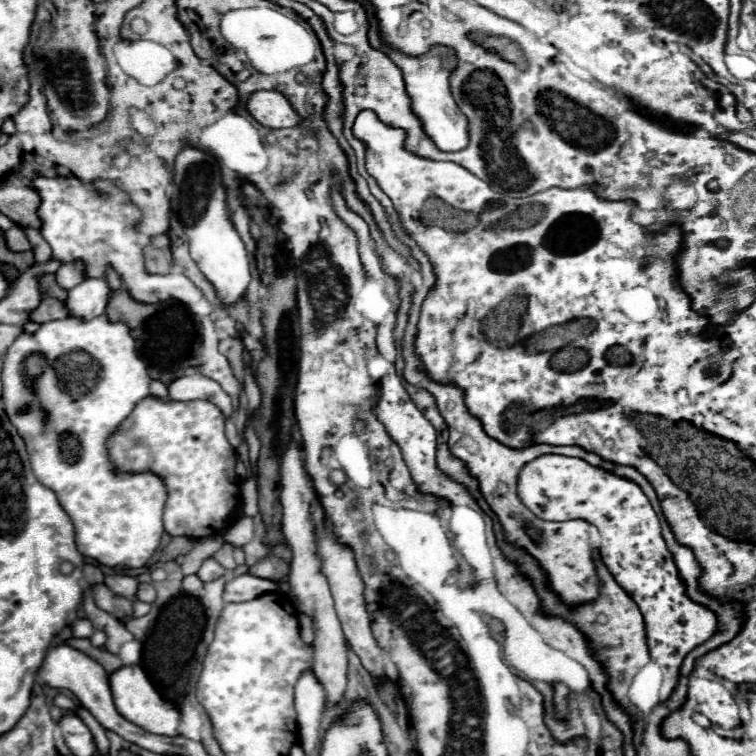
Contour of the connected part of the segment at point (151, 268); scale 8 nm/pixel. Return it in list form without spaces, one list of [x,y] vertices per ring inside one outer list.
[[[149,245],[145,249],[145,267],[149,273],[169,273],[171,255],[167,249],[159,249],[157,245]]]

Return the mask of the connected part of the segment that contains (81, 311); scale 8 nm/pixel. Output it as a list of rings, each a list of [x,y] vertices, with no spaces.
[[[85,279],[81,285],[67,293],[67,299],[63,303],[67,305],[69,317],[83,317],[83,321],[89,321],[105,311],[107,299],[107,279]]]

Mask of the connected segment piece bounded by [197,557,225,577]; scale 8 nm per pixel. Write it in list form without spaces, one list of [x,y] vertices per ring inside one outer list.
[[[209,557],[209,559],[205,559],[203,565],[199,567],[197,577],[201,577],[201,573],[225,573],[225,569],[223,569],[223,567],[213,559],[213,557]]]

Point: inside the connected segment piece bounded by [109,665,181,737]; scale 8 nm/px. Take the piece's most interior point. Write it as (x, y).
(135, 698)

